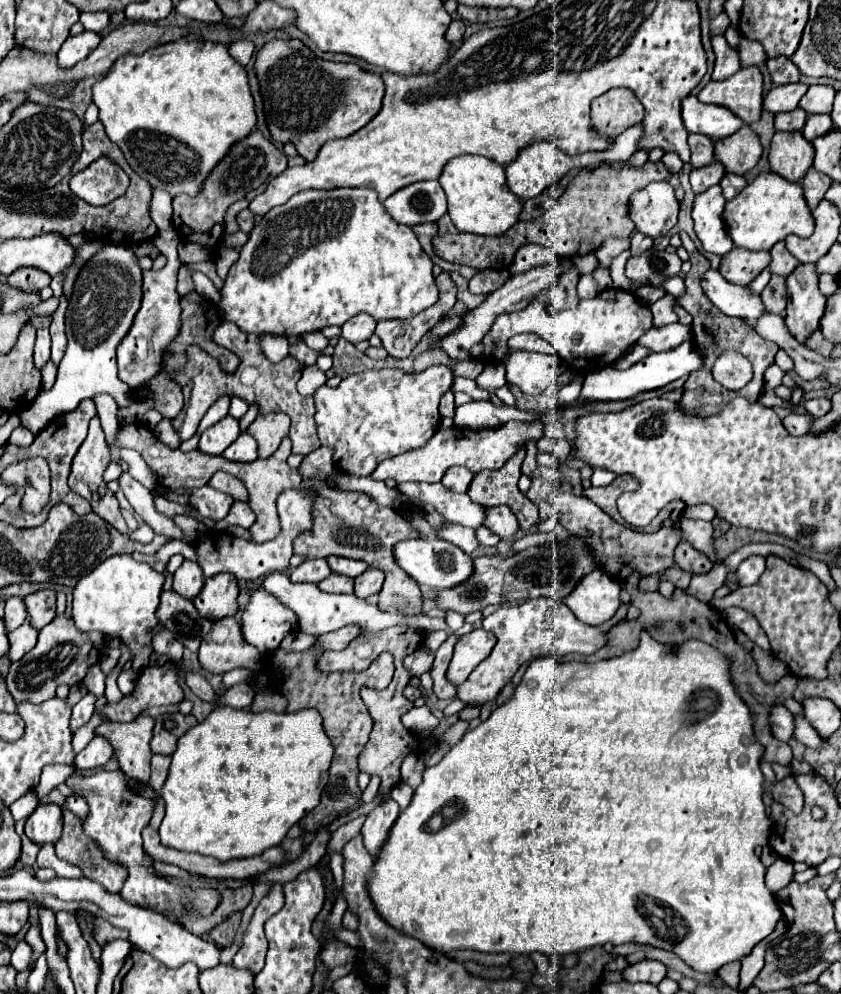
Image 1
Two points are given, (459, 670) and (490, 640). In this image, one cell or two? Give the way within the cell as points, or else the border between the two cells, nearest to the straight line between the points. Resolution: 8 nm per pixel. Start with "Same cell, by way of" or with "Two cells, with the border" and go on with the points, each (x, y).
Same cell, by way of (462, 672)

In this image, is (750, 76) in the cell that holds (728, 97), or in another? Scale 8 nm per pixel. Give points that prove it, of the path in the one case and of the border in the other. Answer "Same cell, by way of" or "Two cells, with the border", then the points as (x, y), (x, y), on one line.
Same cell, by way of (735, 82)

